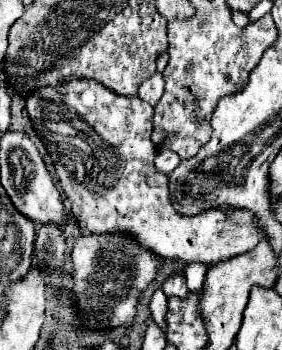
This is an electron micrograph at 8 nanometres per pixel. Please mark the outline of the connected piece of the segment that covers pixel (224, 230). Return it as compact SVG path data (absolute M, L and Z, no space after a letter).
M73 80L59 88L45 88L27 96L27 112L33 128L53 158L57 180L71 200L71 214L83 220L89 232L129 232L145 248L151 248L161 258L181 262L203 262L217 264L221 260L239 256L253 250L265 232L259 226L255 214L247 208L211 208L199 216L179 216L169 200L167 176L155 172L153 158L157 148L151 144L151 120L153 106L139 100L137 96L119 96L109 88L103 88L95 80Z

